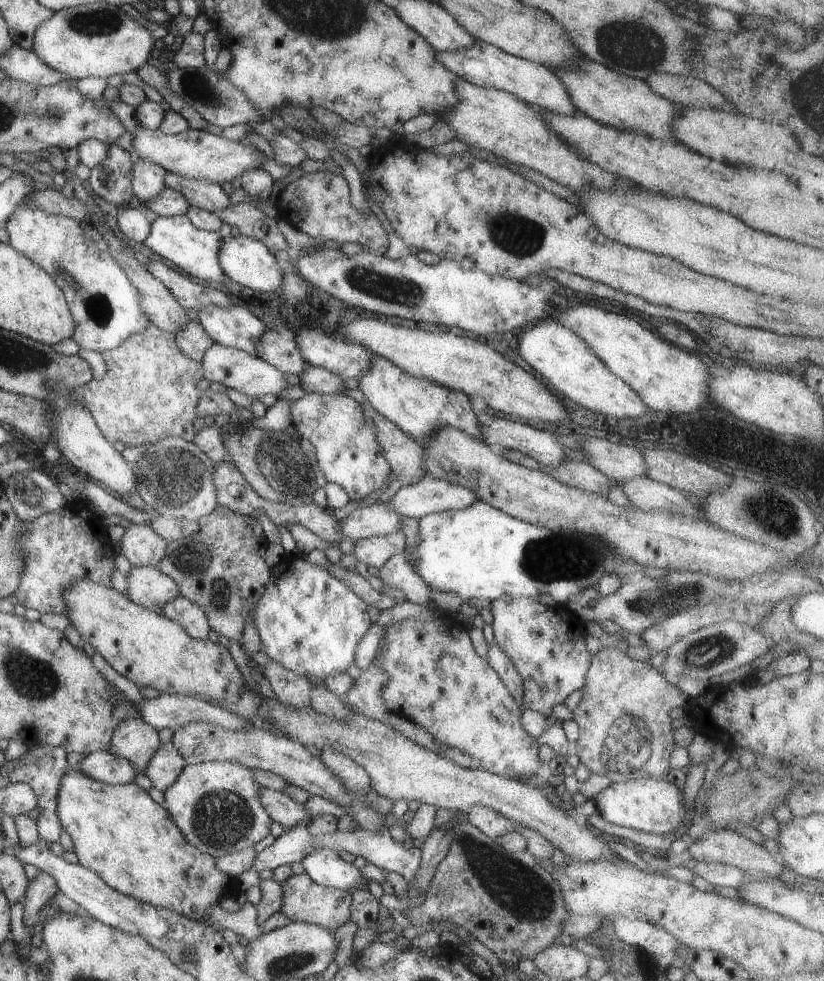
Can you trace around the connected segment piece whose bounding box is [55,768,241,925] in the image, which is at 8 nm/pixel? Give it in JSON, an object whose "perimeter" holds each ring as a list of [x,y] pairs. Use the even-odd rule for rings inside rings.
{"perimeter":[[[68,768],[60,778],[55,799],[57,818],[72,840],[78,863],[93,870],[106,885],[118,893],[209,925],[204,918],[205,909],[209,905],[218,904],[221,898],[241,892],[237,887],[237,878],[223,874],[216,867],[212,855],[206,855],[191,846],[162,805],[155,803],[147,791],[135,783],[110,785],[86,777],[85,773],[77,769]]]}

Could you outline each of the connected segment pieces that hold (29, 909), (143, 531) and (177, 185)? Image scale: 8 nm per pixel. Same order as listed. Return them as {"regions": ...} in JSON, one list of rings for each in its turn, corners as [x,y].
{"regions":[[[[38,871],[38,875],[28,882],[27,892],[22,898],[24,911],[22,912],[23,922],[30,928],[33,916],[38,914],[39,907],[45,904],[58,890],[55,879],[46,872]]],[[[130,523],[118,543],[120,554],[131,567],[154,567],[163,558],[167,541],[155,534],[147,523]]],[[[165,173],[164,186],[182,194],[189,207],[197,207],[207,212],[217,213],[231,205],[219,183],[203,179],[188,179],[173,173]]]]}

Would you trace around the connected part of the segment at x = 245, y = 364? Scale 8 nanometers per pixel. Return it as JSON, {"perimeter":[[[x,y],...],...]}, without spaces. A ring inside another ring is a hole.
{"perimeter":[[[213,343],[210,347],[207,347],[200,361],[203,371],[202,378],[209,382],[217,382],[217,384],[222,383],[227,389],[233,388],[233,390],[237,390],[251,398],[261,395],[276,396],[278,392],[288,386],[285,383],[285,378],[283,378],[284,374],[265,362],[261,357],[221,343]]]}

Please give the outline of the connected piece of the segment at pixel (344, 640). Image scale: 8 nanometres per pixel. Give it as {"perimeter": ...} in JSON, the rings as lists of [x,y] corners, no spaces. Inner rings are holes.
{"perimeter":[[[285,554],[279,558],[278,563],[270,568],[270,575],[272,578],[268,582],[266,589],[263,591],[263,594],[257,600],[257,606],[255,606],[255,628],[257,629],[261,650],[275,662],[278,662],[280,665],[283,665],[288,671],[293,671],[297,674],[302,674],[305,678],[308,678],[307,674],[313,674],[315,678],[323,678],[327,676],[334,676],[338,672],[343,673],[349,665],[353,665],[353,652],[355,652],[355,645],[361,640],[361,637],[367,628],[371,624],[369,619],[369,614],[367,613],[366,604],[352,591],[349,590],[349,587],[345,586],[344,582],[333,578],[325,569],[321,567],[309,564],[303,556],[298,554]]]}

